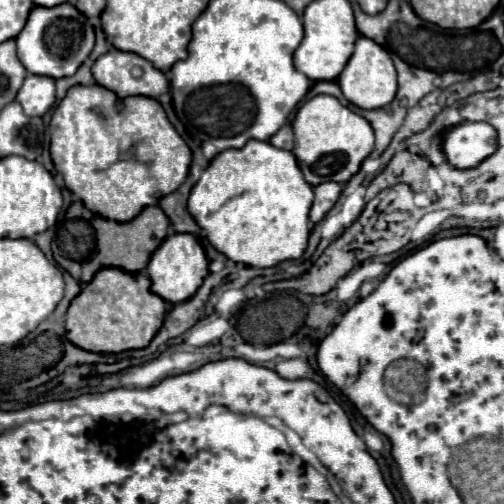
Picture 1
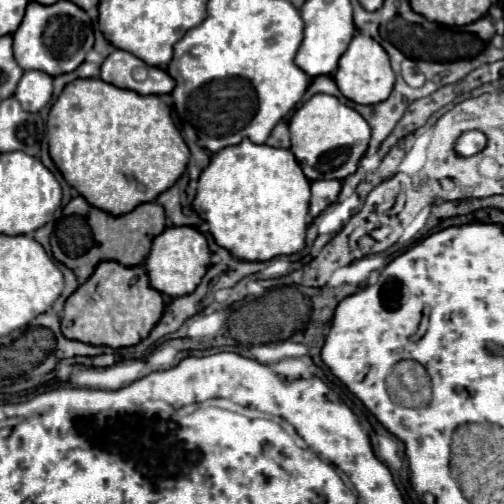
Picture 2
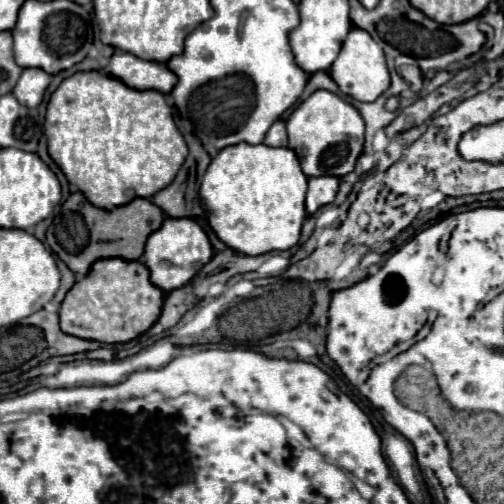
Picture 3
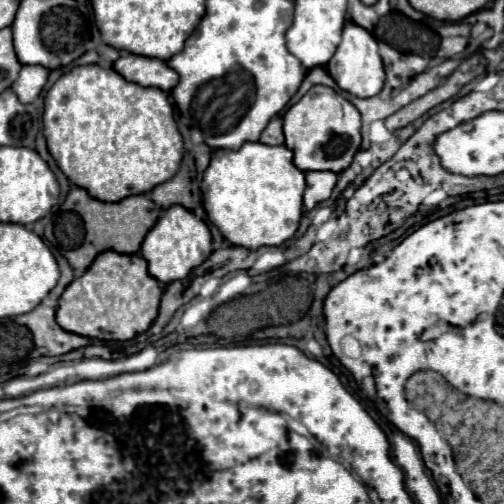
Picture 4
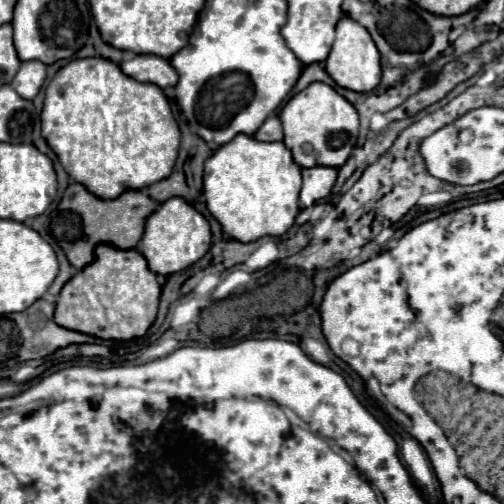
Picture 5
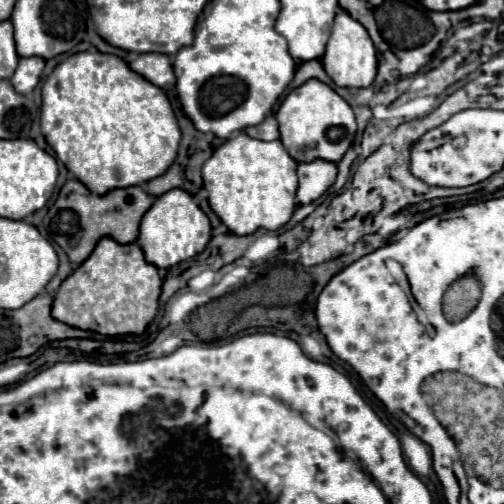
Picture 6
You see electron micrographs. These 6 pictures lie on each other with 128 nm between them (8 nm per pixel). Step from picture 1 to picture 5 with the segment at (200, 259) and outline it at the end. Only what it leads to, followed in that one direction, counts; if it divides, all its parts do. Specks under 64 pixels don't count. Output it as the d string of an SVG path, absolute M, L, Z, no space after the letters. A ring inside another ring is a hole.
M172 198L160 204L158 210L148 216L144 236L136 248L144 254L152 272L168 276L200 260L208 252L210 244L212 244L212 234L210 234L208 220L186 200Z

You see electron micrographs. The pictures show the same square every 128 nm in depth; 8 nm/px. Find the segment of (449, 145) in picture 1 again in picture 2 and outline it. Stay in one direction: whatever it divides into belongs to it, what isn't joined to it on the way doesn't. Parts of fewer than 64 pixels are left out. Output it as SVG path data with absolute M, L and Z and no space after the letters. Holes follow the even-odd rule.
M480 130L464 132L456 142L456 152L460 156L474 156L486 148L486 136L480 134Z

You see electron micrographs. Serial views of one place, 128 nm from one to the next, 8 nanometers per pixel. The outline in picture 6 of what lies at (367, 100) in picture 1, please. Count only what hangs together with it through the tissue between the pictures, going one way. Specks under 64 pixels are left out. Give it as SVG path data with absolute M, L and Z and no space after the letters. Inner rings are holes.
M340 10L334 20L334 28L330 34L330 40L326 44L326 52L322 56L322 64L326 74L334 80L336 86L346 86L346 88L366 88L374 82L376 78L376 50L374 44L366 32L366 28L348 16L348 12Z

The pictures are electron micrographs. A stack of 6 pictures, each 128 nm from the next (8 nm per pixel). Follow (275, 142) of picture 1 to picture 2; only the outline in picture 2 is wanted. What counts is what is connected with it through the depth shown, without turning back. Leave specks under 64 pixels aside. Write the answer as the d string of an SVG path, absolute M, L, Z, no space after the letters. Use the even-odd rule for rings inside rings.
M278 122L276 128L272 130L272 134L266 140L268 146L274 148L290 148L290 136L288 136L288 124L286 122Z

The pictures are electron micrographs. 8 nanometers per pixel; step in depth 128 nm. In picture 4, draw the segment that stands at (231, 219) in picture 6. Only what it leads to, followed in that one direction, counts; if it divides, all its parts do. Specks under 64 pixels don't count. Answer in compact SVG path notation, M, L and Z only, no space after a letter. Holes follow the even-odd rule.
M246 142L240 150L216 150L204 172L202 194L208 218L218 226L222 236L234 244L256 250L258 246L280 246L290 240L302 216L302 192L306 188L304 172L292 162L292 150L286 146L268 146L262 142Z

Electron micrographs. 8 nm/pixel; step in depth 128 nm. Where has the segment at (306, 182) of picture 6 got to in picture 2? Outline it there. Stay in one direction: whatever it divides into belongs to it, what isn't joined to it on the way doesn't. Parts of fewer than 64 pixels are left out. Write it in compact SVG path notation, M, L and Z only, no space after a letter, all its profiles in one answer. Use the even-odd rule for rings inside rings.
M316 180L312 182L312 198L310 198L310 216L316 218L326 206L336 202L340 194L340 180Z

